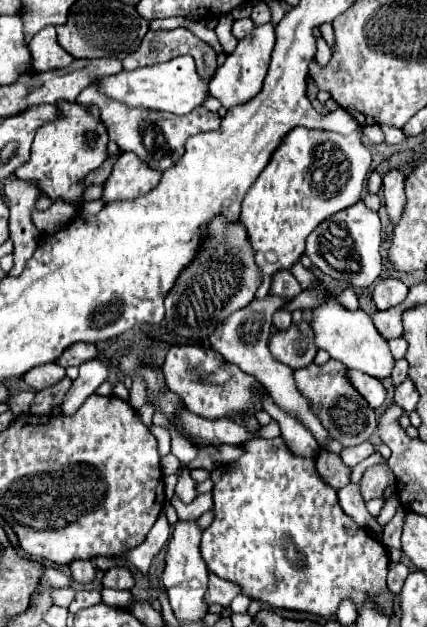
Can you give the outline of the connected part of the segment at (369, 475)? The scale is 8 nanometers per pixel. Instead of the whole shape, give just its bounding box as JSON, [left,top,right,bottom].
[360,464,394,502]

